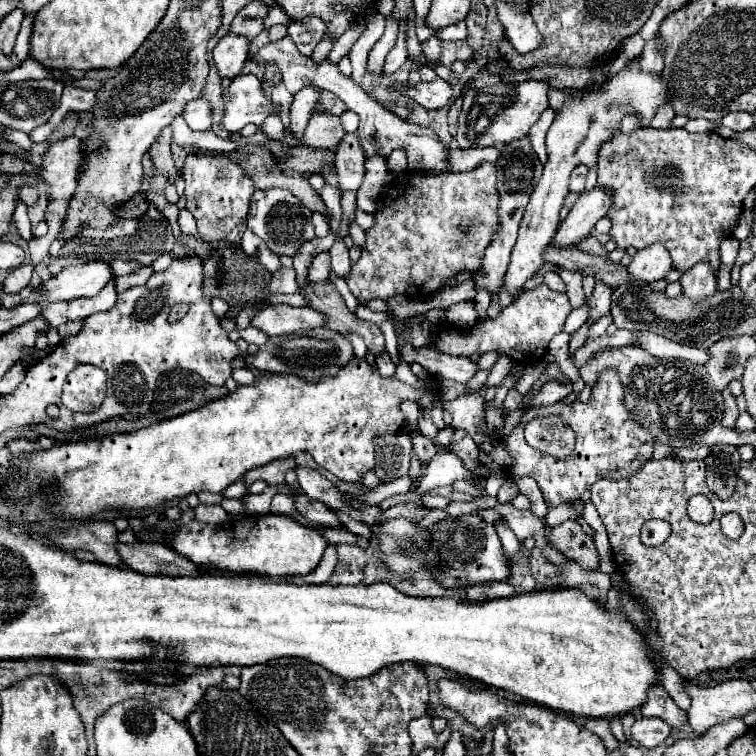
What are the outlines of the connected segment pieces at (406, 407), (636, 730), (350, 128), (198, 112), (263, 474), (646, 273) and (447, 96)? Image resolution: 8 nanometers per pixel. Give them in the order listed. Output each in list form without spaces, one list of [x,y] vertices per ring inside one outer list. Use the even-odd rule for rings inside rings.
[[[405,401],[401,404],[401,410],[405,413],[407,420],[409,421],[409,429],[414,433],[421,433],[418,427],[418,419],[420,417],[420,410],[416,403],[411,401]]]
[[[638,717],[632,725],[632,739],[650,749],[660,745],[670,735],[670,725],[658,717]]]
[[[346,110],[341,116],[340,121],[345,132],[355,132],[359,126],[359,117],[356,113]]]
[[[194,99],[188,101],[184,111],[182,111],[184,121],[192,129],[210,129],[210,105],[204,99]]]
[[[294,457],[276,459],[274,463],[266,463],[262,467],[256,467],[254,471],[248,471],[244,475],[244,483],[246,487],[250,487],[250,483],[254,483],[256,479],[264,479],[268,485],[278,485],[280,481],[284,481],[284,473],[290,467],[294,467]]]
[[[650,245],[638,249],[636,255],[632,257],[632,263],[628,265],[630,277],[644,283],[654,283],[658,279],[664,279],[670,269],[672,269],[672,259],[662,245]]]
[[[434,79],[430,83],[420,81],[414,89],[406,87],[404,89],[408,97],[412,97],[416,103],[420,103],[426,109],[444,109],[446,105],[452,103],[452,87],[444,79]]]

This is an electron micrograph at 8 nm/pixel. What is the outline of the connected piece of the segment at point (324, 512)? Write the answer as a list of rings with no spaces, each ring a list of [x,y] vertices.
[[[300,495],[296,499],[296,509],[312,523],[320,523],[320,525],[326,525],[330,529],[344,529],[344,525],[338,521],[338,517],[332,509],[328,509],[324,503],[312,501],[306,495]]]

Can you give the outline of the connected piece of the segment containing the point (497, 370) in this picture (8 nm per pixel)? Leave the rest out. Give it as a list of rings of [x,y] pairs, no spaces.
[[[498,357],[498,361],[490,367],[490,373],[488,373],[488,387],[494,387],[494,385],[498,385],[500,381],[502,381],[502,377],[510,371],[510,367],[512,367],[512,359],[510,357]]]

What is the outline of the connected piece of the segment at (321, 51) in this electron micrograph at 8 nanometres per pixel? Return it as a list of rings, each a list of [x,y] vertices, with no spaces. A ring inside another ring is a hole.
[[[322,39],[318,45],[316,45],[316,49],[314,49],[314,53],[312,53],[312,61],[314,63],[322,63],[326,57],[328,57],[328,53],[330,53],[330,49],[332,49],[332,45],[334,45],[334,41],[332,39]]]

